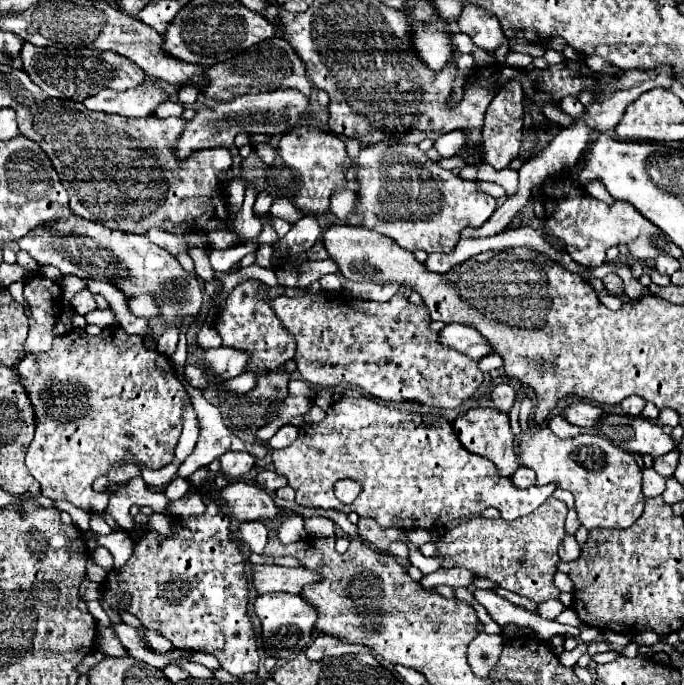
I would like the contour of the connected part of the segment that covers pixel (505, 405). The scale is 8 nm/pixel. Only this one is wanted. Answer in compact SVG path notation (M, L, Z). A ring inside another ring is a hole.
M498 384L494 390L492 390L492 402L496 404L498 410L502 412L508 412L512 408L512 402L515 402L517 398L515 390L508 384Z

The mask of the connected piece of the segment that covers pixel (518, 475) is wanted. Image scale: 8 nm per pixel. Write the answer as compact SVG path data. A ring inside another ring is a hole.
M520 466L520 468L514 472L512 482L514 482L518 488L530 488L530 486L536 484L536 480L534 480L534 472L532 472L530 468L526 468L526 466Z

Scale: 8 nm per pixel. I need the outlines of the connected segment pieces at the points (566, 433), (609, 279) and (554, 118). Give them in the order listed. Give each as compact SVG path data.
M554 416L554 418L548 422L548 426L550 426L550 430L552 430L556 436L560 436L560 438L572 438L572 436L582 434L582 428L570 424L564 416Z
M608 274L608 276L604 276L602 282L604 282L604 286L606 286L606 290L608 290L610 294L614 294L614 296L622 296L622 294L624 294L620 276L616 276L616 274Z
M550 104L550 106L546 106L544 110L544 116L550 120L550 122L556 122L556 124L560 124L562 128L566 128L566 124L570 126L572 124L572 118L568 116L568 114L564 114L558 106L554 106L554 104Z

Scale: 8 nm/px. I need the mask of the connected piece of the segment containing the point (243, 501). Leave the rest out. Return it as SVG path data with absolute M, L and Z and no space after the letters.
M232 482L218 496L228 512L240 520L276 520L282 516L270 494L254 484Z

